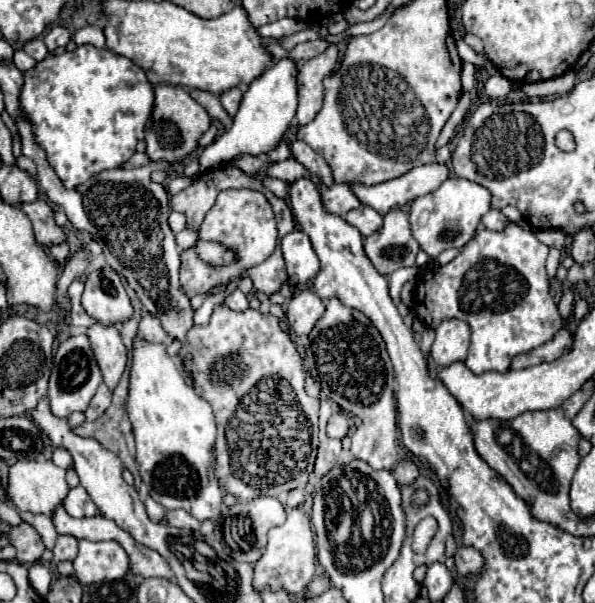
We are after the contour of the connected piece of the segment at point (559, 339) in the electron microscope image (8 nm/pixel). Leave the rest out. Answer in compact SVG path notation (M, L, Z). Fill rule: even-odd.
M562 326L552 340L548 340L546 344L526 352L526 354L518 354L512 358L510 368L512 370L520 370L520 368L528 368L534 364L542 364L542 362L552 362L558 360L562 354L566 354L566 346L570 346L570 338L572 334L568 332L566 326Z

